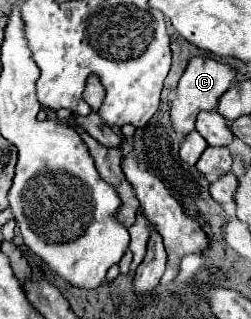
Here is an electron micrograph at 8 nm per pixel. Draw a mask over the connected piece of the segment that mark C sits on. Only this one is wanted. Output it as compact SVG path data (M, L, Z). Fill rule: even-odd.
M203 56L191 58L187 68L185 68L185 72L183 72L183 76L179 78L177 98L171 104L171 122L173 122L173 128L179 130L181 134L189 134L195 128L197 114L201 110L215 110L219 98L231 88L233 78L235 78L235 68L231 68L225 62L217 62L213 58L203 58Z

